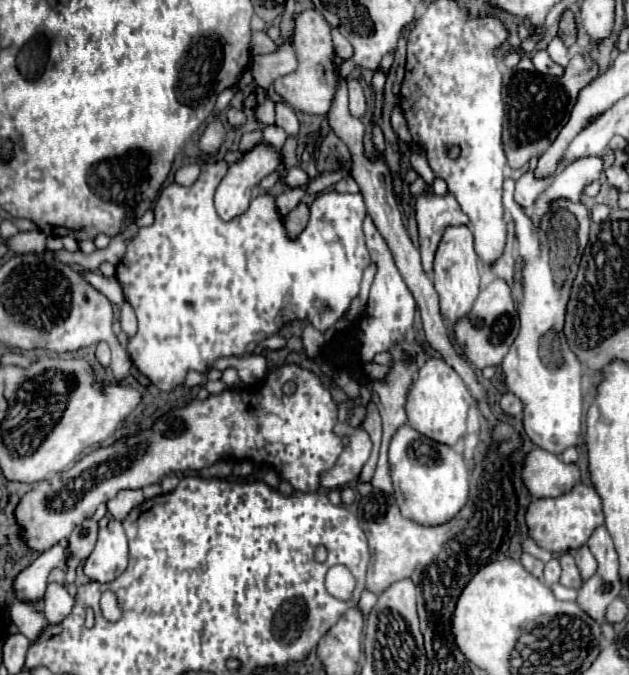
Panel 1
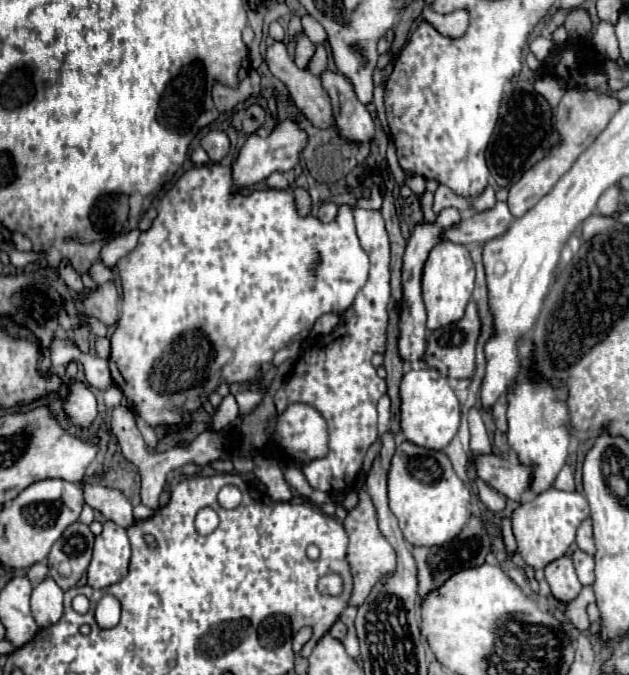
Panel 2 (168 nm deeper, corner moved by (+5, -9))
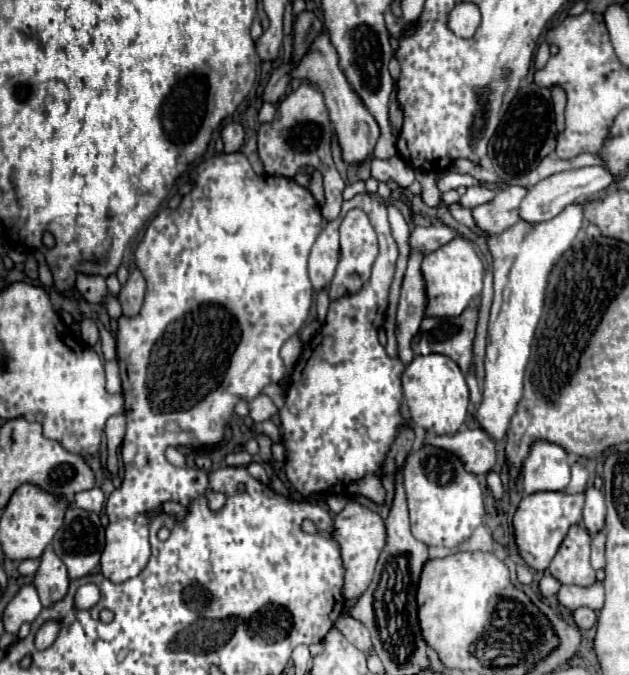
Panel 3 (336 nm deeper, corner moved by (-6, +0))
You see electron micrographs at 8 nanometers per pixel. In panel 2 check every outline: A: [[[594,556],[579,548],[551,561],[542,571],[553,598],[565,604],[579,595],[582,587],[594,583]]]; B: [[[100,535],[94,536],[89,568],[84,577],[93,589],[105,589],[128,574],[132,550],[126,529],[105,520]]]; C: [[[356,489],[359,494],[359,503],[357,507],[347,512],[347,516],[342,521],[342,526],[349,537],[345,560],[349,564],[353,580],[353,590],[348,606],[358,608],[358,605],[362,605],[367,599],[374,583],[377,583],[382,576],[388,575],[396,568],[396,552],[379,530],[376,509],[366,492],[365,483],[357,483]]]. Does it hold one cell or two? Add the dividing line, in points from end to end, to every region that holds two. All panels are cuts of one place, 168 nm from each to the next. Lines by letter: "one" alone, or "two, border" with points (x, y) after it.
A: two, border (571, 553), (574, 571), (578, 580), (583, 585)
B: one
C: one

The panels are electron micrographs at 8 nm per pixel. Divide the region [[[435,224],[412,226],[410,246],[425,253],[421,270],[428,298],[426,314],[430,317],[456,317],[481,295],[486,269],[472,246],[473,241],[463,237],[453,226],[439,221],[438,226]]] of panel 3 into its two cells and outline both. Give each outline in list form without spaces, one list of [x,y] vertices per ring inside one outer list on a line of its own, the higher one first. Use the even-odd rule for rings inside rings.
[[[437,222],[428,226],[415,225],[412,226],[410,234],[410,246],[411,249],[423,250],[425,254],[438,250],[444,244],[448,244],[452,239],[457,238],[459,229],[455,229],[453,226]]]
[[[458,235],[440,249],[425,254],[421,264],[422,276],[426,284],[427,309],[426,314],[430,317],[456,317],[462,314],[469,305],[474,304],[476,297],[483,290],[485,279],[485,267],[482,259],[469,241]]]

